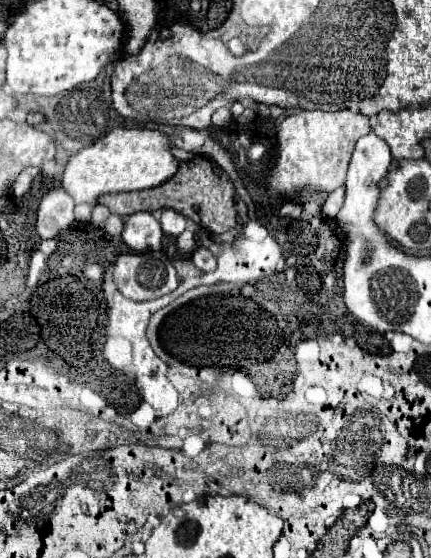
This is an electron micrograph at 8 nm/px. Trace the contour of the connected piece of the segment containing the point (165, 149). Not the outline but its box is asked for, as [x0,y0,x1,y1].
[62,127,178,205]

